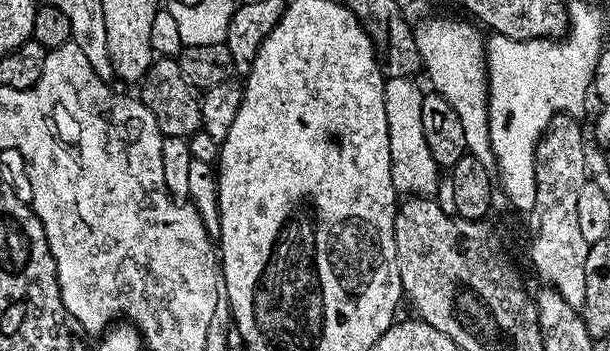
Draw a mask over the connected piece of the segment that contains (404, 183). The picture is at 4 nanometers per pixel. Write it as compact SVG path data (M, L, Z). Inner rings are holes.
M387 78L384 82L392 181L397 193L419 194L425 198L432 198L436 195L442 172L437 168L434 158L430 158L430 150L426 147L426 138L422 131L422 98L425 93L415 84L416 82L412 78Z

